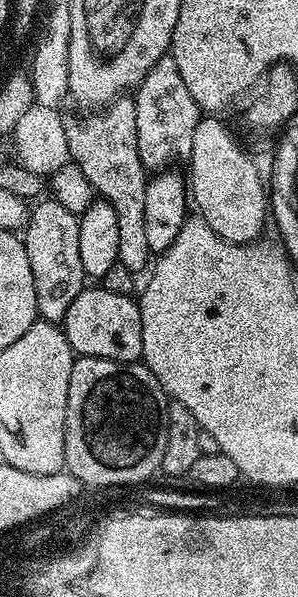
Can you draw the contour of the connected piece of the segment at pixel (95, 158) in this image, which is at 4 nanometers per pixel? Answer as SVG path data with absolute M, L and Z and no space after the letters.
M129 96L117 98L108 106L89 112L86 118L64 123L63 146L69 149L68 157L87 176L94 191L115 208L119 227L118 263L128 270L140 272L151 262L146 241L144 204L147 193L147 169L140 162L136 140L136 104Z

